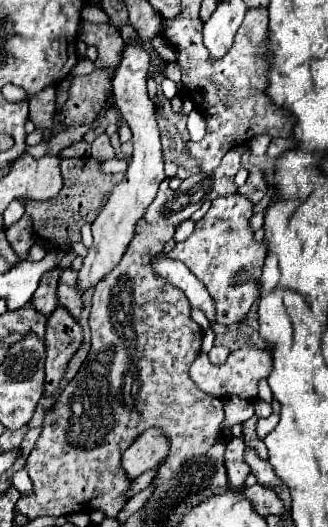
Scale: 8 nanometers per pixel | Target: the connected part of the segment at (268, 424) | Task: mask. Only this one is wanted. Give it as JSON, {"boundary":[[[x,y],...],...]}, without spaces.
{"boundary":[[[272,414],[268,418],[258,418],[256,422],[256,434],[258,434],[258,440],[264,440],[264,436],[278,424],[278,414]]]}

